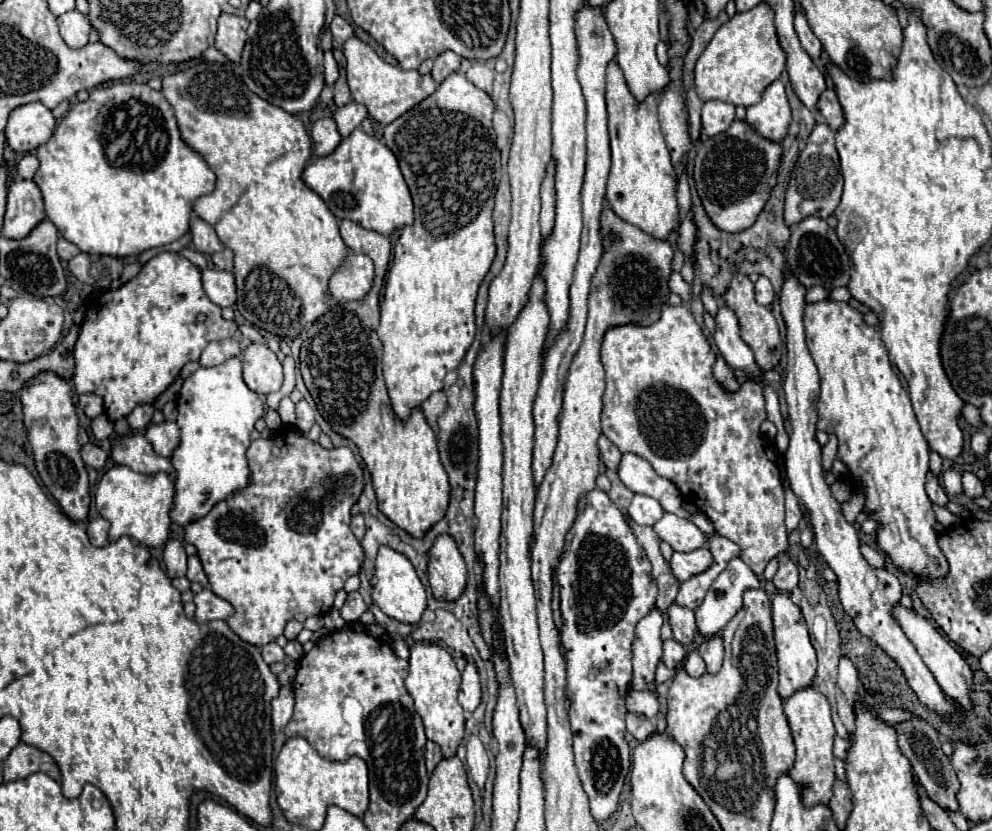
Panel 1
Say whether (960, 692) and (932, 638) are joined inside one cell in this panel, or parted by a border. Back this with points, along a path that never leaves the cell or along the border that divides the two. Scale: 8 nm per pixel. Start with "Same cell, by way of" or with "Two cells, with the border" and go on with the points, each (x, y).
Same cell, by way of (961, 690), (954, 677)

